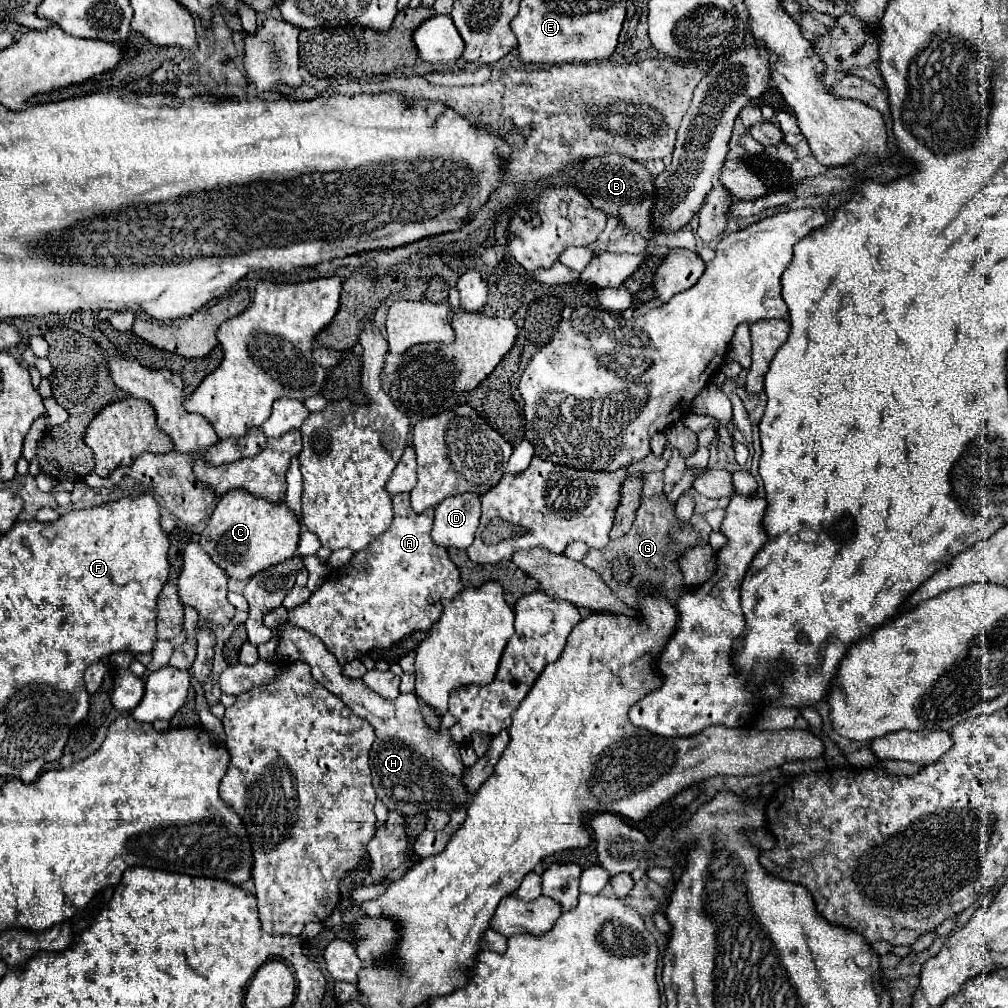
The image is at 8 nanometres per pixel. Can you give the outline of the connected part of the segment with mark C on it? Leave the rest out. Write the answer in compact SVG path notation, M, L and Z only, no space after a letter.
M243 488L223 494L217 502L207 528L201 532L199 544L219 564L227 576L247 580L259 570L291 560L297 552L301 522L287 502L269 502Z

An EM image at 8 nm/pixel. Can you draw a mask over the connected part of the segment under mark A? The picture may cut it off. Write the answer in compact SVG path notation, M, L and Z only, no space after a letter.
M407 492L395 494L391 526L379 538L375 538L375 542L371 542L371 546L363 550L363 554L353 554L353 558L345 566L331 572L305 604L291 610L289 612L291 626L297 626L317 636L341 666L369 650L389 648L391 644L413 632L429 630L439 618L441 598L455 598L455 594L463 590L457 566L449 560L447 548L437 546L433 542L431 528L433 512L427 510L415 514L409 506L409 494Z

